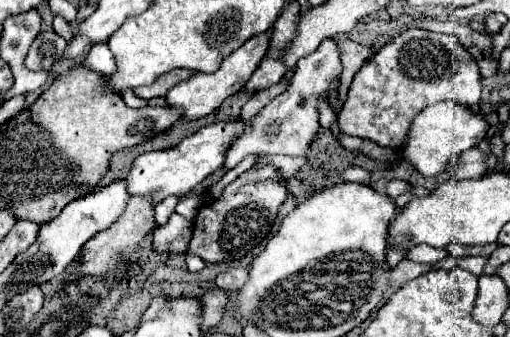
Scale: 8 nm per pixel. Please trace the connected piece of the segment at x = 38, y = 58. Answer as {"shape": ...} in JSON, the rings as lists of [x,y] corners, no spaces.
{"shape":[[[54,30],[40,32],[30,46],[26,56],[26,68],[30,70],[52,70],[64,56],[66,40],[60,38]]]}

